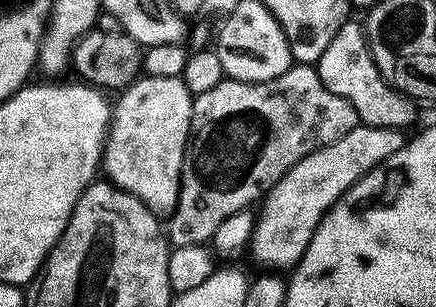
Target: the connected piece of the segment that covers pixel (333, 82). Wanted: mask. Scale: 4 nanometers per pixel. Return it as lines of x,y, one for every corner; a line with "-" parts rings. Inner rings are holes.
354,18
347,19
346,23
340,26
340,30
336,30
336,38
328,42
328,50
320,54
316,67
320,82
324,82
324,86
328,86
332,94
340,94
340,98
352,102
361,123
377,128
406,130
413,122
415,101
402,92
397,92
382,77
370,48
366,45
363,25
359,21
357,24

